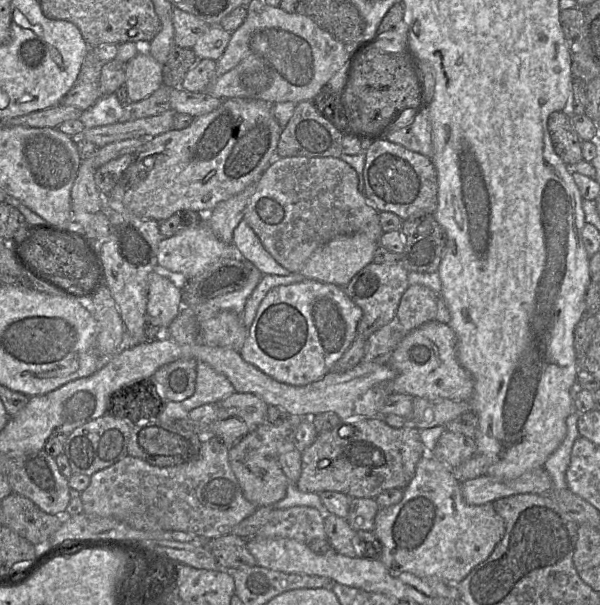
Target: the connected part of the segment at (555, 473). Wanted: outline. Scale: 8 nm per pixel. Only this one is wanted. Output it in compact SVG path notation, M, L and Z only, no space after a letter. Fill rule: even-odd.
M574 410L566 419L567 433L559 447L549 456L544 464L551 477L553 488L557 490L567 487L566 470L570 463L571 453L576 438L579 436L577 419L578 412Z

